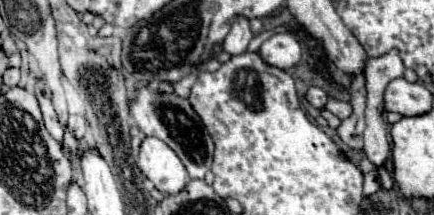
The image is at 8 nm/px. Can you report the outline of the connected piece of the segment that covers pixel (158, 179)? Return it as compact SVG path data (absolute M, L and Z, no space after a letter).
M145 137L137 167L165 195L175 195L189 183L189 175L177 153L157 137Z

